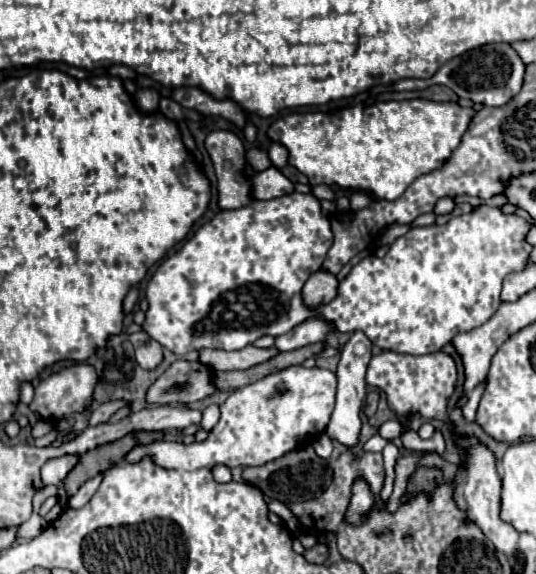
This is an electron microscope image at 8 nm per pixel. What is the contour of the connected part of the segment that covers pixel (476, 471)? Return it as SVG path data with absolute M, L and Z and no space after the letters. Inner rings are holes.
M459 438L459 444L463 448L469 448L469 458L467 458L467 464L461 466L461 470L455 474L455 482L457 482L457 486L455 486L455 502L457 502L457 506L461 510L467 512L469 520L477 522L477 526L495 544L495 548L499 552L515 556L517 554L519 532L499 518L499 510L501 510L501 480L499 480L499 474L497 474L495 458L485 446L481 446L473 438Z

